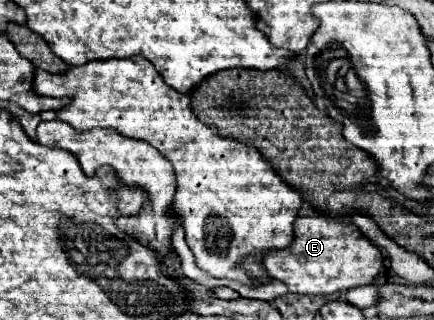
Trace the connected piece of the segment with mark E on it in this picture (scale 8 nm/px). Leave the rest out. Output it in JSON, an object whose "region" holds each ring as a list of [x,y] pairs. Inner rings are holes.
{"region":[[[298,218],[294,222],[294,240],[284,250],[264,252],[262,264],[254,256],[246,256],[244,272],[254,286],[268,284],[270,278],[284,282],[296,294],[334,294],[356,286],[370,284],[382,270],[382,252],[352,222],[328,218]],[[268,274],[270,278],[268,278]]]}

